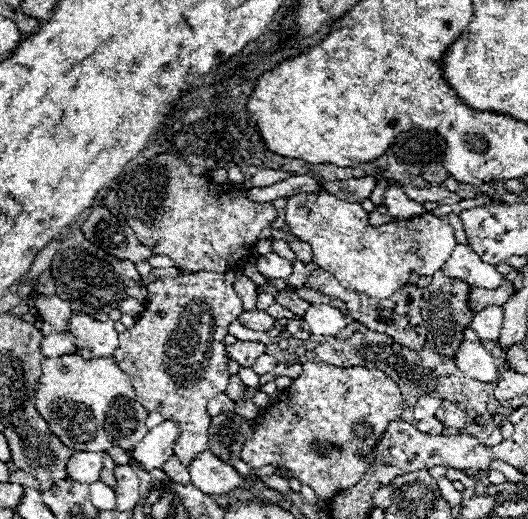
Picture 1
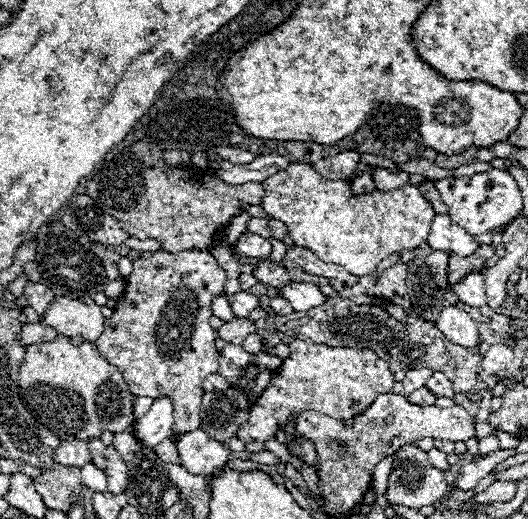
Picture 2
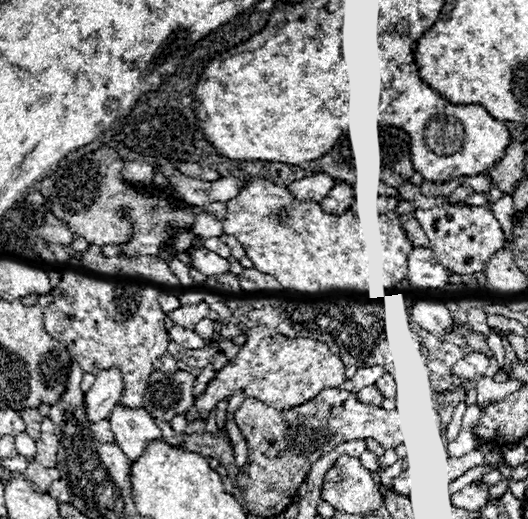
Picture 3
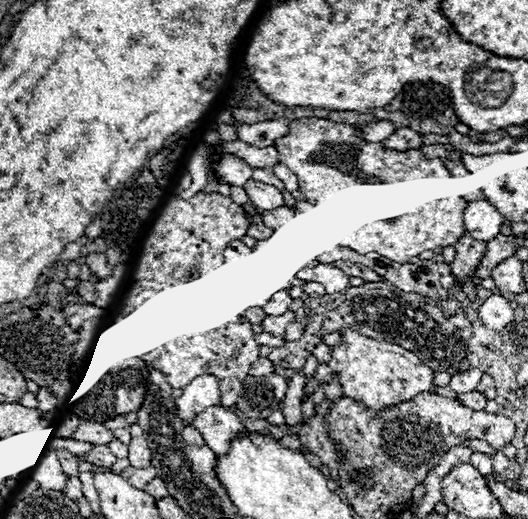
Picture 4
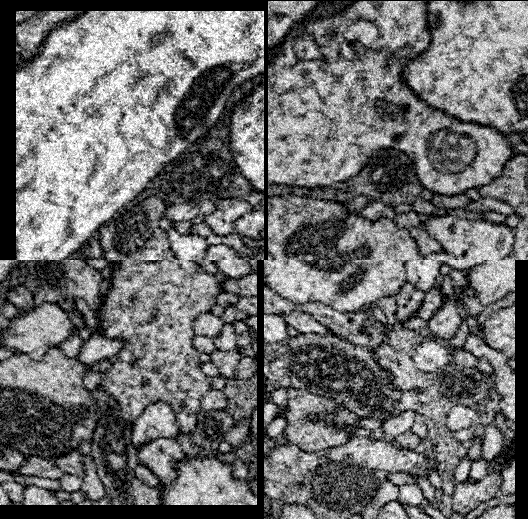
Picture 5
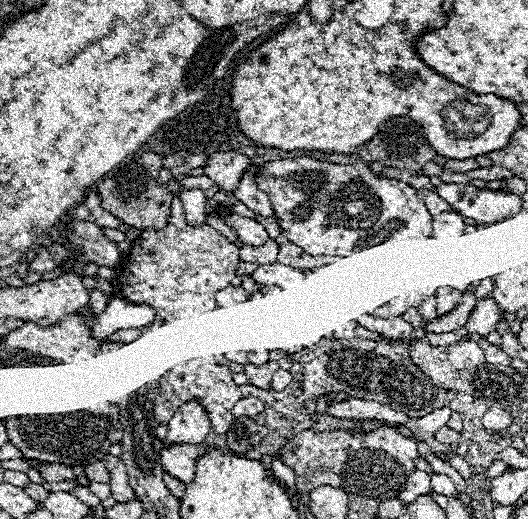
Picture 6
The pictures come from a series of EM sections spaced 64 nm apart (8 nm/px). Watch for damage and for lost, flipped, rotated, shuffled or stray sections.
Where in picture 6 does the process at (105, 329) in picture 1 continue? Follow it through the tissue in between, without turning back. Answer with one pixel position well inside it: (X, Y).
(47, 304)

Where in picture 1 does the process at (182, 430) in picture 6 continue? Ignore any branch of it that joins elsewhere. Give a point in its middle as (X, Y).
(157, 448)

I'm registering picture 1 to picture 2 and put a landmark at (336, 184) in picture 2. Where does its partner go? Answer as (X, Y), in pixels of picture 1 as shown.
(356, 208)

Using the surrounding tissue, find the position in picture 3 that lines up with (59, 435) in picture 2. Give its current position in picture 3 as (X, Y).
(0, 405)

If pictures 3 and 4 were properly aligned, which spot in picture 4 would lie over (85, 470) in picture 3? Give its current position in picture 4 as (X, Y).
(180, 472)

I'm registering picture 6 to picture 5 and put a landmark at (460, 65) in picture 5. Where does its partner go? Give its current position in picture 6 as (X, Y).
(479, 43)

